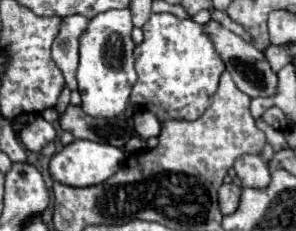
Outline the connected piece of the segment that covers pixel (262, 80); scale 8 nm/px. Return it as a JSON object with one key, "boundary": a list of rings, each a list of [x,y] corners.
{"boundary":[[[210,20],[204,24],[204,34],[208,34],[212,38],[212,44],[216,48],[216,52],[220,54],[220,58],[224,60],[226,64],[226,70],[232,74],[232,80],[236,82],[236,86],[246,92],[250,98],[256,98],[256,96],[272,96],[276,94],[276,86],[278,86],[278,78],[276,74],[270,70],[270,64],[266,60],[266,56],[256,50],[252,44],[244,42],[240,36],[236,36],[234,32],[226,30],[220,22],[216,20]]]}

